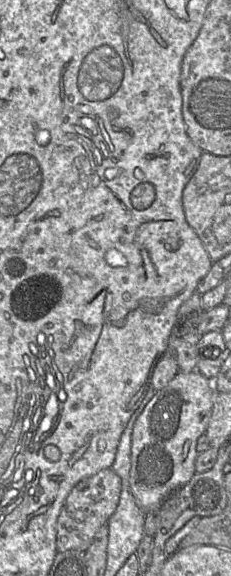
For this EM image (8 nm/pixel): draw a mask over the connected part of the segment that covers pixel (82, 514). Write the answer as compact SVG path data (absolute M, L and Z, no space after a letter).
M106 468L79 481L68 494L57 519L56 548L58 552L68 550L86 551L98 530L115 512L121 494L121 479L112 468Z

